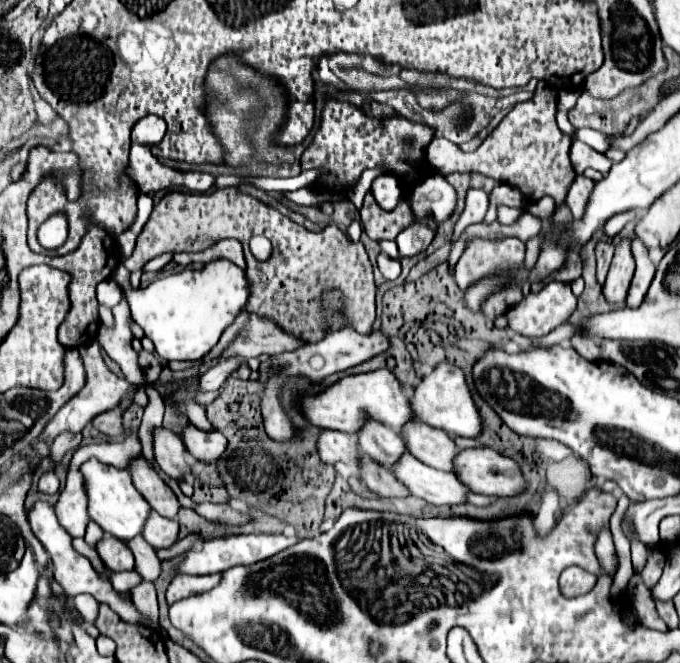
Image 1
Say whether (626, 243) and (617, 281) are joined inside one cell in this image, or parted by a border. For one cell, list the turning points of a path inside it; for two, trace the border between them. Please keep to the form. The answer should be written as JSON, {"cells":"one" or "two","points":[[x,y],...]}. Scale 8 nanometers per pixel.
{"cells":"one","points":[[625,262]]}

